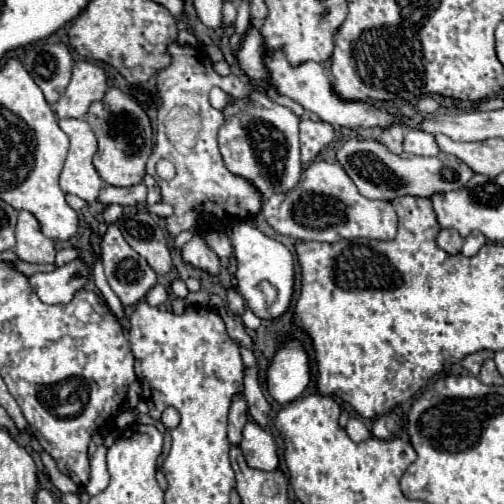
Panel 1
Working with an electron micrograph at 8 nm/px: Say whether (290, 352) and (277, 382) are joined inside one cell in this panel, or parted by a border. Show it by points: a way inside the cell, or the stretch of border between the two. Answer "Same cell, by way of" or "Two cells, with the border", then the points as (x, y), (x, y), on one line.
Same cell, by way of (278, 365)

